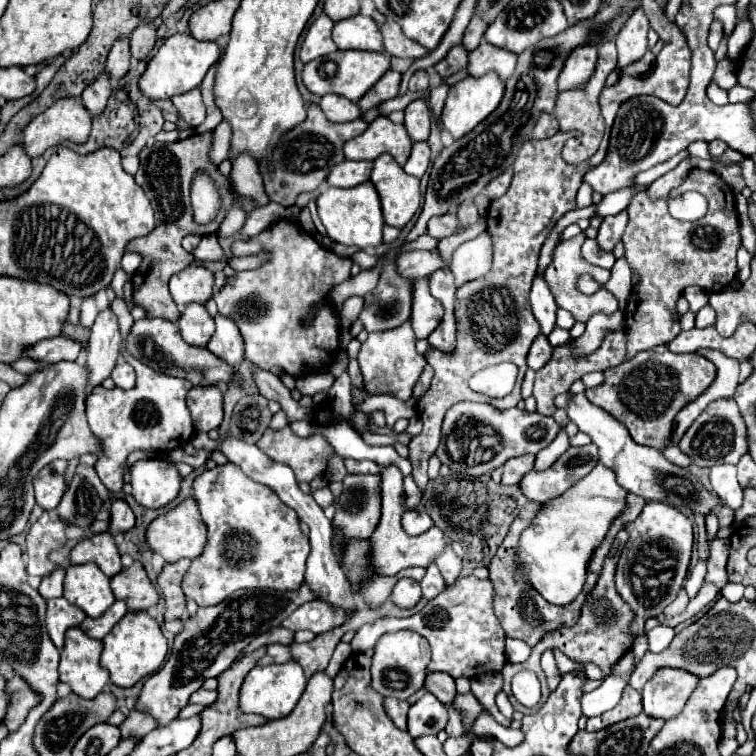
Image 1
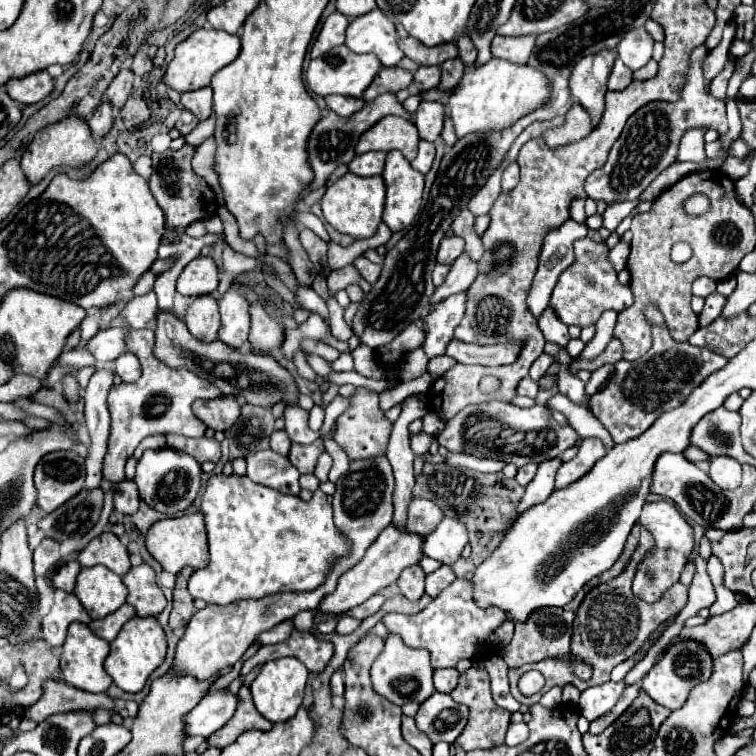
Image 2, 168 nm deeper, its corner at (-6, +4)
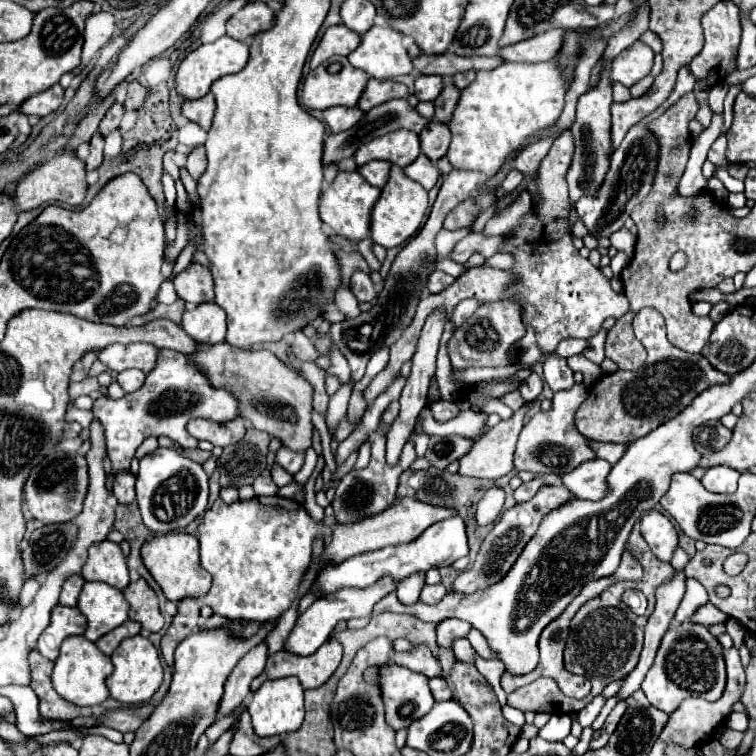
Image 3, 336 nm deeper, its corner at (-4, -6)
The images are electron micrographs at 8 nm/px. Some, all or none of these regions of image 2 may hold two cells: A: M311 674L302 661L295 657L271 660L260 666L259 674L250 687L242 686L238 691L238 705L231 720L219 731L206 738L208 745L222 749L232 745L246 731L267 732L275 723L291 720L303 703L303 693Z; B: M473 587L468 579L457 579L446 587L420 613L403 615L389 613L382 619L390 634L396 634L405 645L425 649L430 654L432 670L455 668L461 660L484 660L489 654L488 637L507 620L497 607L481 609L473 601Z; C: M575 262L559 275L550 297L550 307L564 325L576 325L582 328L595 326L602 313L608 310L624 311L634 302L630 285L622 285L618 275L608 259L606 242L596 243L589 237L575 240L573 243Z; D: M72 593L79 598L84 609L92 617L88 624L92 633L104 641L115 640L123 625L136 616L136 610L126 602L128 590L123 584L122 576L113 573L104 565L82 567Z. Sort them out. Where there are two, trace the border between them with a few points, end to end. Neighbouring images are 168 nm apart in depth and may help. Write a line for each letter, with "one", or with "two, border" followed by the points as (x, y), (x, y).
A: two, border (249, 687), (256, 710), (274, 723)
B: one
C: one
D: two, border (126, 602), (103, 618), (92, 620)

